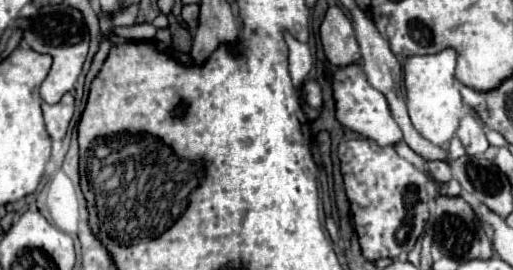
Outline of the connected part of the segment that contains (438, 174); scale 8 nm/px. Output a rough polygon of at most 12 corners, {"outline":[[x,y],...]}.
{"outline":[[428,163],[428,177],[434,183],[452,179],[450,163]]}

